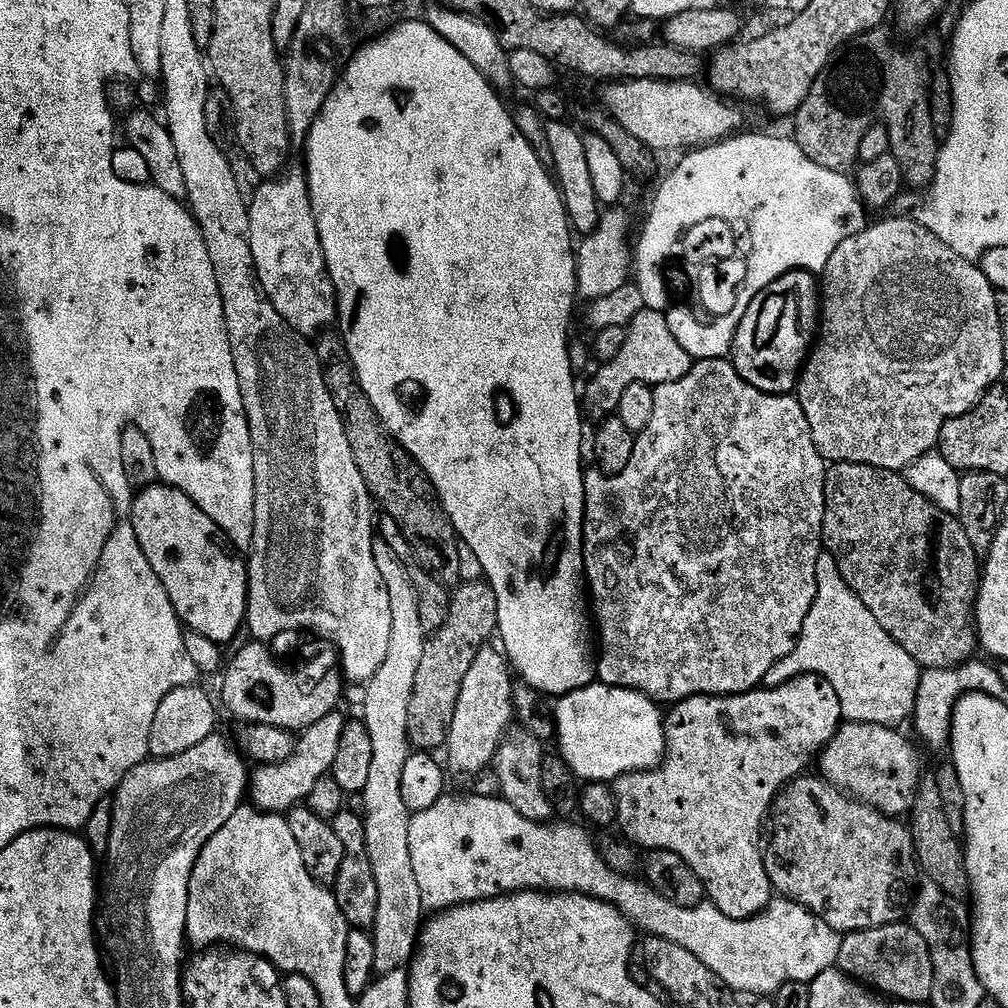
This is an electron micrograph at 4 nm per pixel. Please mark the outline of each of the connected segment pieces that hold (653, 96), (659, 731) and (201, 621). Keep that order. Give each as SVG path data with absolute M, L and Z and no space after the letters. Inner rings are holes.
M625 80L612 82L607 85L604 92L603 107L613 120L617 120L638 142L642 142L653 153L680 152L695 150L701 146L719 144L720 141L729 139L741 131L744 116L739 112L735 103L729 102L725 97L701 86L696 82L682 80Z
M593 682L559 697L554 704L556 718L555 739L560 740L558 754L568 763L580 782L614 782L631 772L649 772L664 763L668 750L666 716L653 697L632 688L615 688L609 684Z
M167 486L143 489L132 501L132 521L142 554L162 582L174 610L191 631L206 634L216 644L228 643L245 627L248 618L248 566L245 557L217 524L182 490Z

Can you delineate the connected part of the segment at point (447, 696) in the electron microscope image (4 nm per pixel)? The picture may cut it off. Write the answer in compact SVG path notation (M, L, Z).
M470 580L461 583L452 592L450 602L450 618L446 618L446 626L442 630L431 633L425 639L422 662L418 665L418 674L414 678L414 694L410 698L410 722L408 723L408 739L417 749L436 750L436 747L447 745L448 735L454 722L454 714L458 706L458 694L462 694L462 682L470 671L470 662L478 658L478 654L489 643L488 640L498 632L498 598L494 590L484 580Z

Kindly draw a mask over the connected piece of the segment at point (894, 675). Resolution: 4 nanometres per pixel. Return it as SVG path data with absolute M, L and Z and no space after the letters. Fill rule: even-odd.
M821 551L818 558L818 590L814 606L810 606L810 614L804 623L802 634L790 654L782 658L766 674L764 684L769 688L776 688L780 684L792 680L795 676L804 676L808 672L815 672L818 676L824 676L834 686L838 694L838 702L842 702L842 714L844 720L854 724L877 724L878 726L900 726L900 723L911 721L912 711L916 705L918 694L918 682L922 671L916 659L895 640L891 634L870 614L870 610L854 594L854 590L842 578L840 567L836 565L831 552Z

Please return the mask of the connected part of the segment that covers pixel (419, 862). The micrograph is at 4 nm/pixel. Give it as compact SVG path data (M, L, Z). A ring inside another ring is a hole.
M445 794L428 810L415 813L410 819L410 862L414 862L414 878L418 878L425 913L443 912L446 908L473 904L476 900L493 900L496 896L507 896L509 892L581 892L619 908L631 924L639 931L641 928L641 933L678 942L678 946L690 950L694 958L710 966L726 987L737 994L753 992L756 998L775 994L784 983L808 984L836 964L841 933L835 932L827 922L818 919L801 904L776 898L764 911L748 920L730 918L711 902L696 908L683 908L670 902L670 898L662 898L662 894L655 892L643 879L635 880L635 875L615 872L605 862L597 841L588 837L587 827L572 824L576 822L556 823L526 818L500 796L473 794Z

